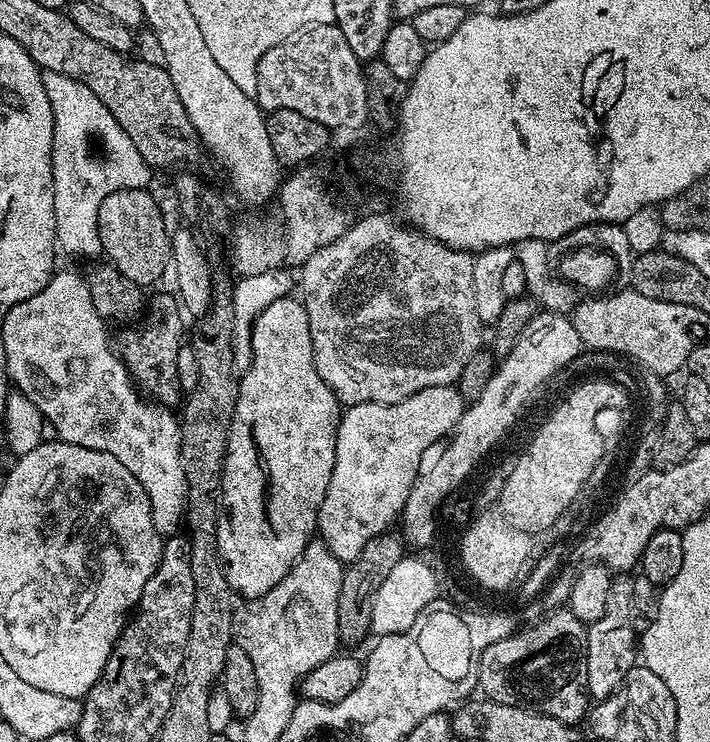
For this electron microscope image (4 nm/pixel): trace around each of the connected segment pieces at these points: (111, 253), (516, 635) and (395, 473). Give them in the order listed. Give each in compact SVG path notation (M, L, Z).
M127 188L102 200L98 210L101 253L126 278L140 287L154 283L171 267L171 231L157 200L149 189Z
M552 610L537 624L521 632L513 630L506 638L484 648L479 691L494 702L529 708L567 724L579 725L590 711L587 649L588 630L581 620L567 610Z
M447 384L418 390L418 394L410 394L410 398L397 404L350 404L343 409L336 431L334 470L316 519L319 539L323 540L334 558L342 562L358 558L358 554L362 554L362 546L366 546L370 538L389 531L399 521L406 498L410 498L410 486L414 486L414 478L420 472L420 459L451 433L462 418L465 407L459 387Z

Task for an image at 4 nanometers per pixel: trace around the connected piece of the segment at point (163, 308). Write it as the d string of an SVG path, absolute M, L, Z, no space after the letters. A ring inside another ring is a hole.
M160 296L151 301L152 317L144 328L144 333L128 332L118 340L120 359L132 375L132 382L147 399L163 404L165 408L175 409L182 400L182 389L178 382L178 350L182 347L180 335L184 332L184 324L180 321L182 308L175 299Z

